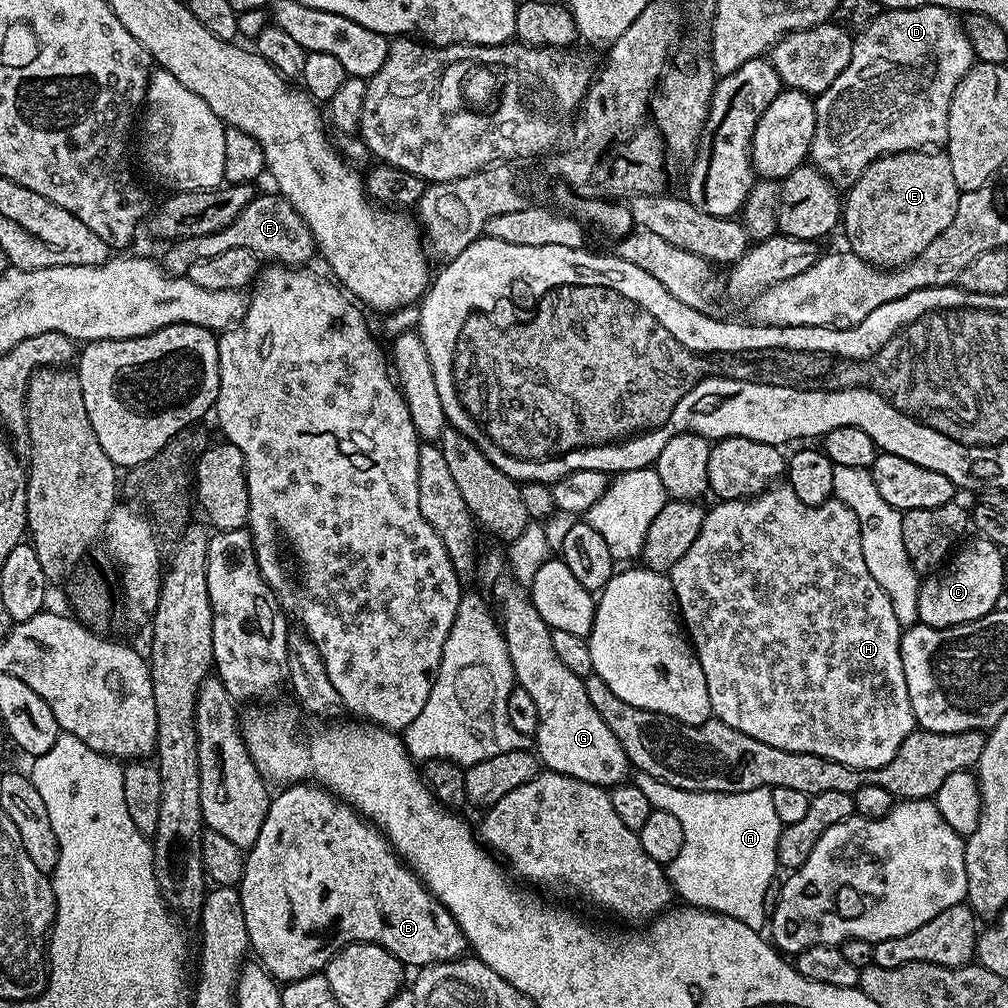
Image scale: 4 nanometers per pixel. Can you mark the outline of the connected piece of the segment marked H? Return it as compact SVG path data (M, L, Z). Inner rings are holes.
M784 482L767 488L765 492L759 492L757 496L752 496L749 500L721 500L713 505L713 508L709 507L705 511L702 530L698 534L698 538L694 538L694 546L690 546L690 550L686 550L686 554L682 554L682 558L678 558L678 562L670 573L672 595L678 609L679 619L686 629L692 651L696 653L698 662L702 666L702 674L706 674L706 690L710 690L712 716L721 720L726 726L730 726L742 734L748 734L750 738L758 738L758 742L766 742L766 746L778 746L778 750L818 754L830 758L834 762L842 762L842 766L850 766L857 770L886 766L886 762L890 762L890 758L894 758L894 754L898 754L898 746L902 746L902 742L906 742L906 738L917 727L917 723L914 718L914 710L910 706L910 694L906 690L906 674L902 670L902 654L900 653L902 629L898 618L894 618L894 606L890 606L890 598L886 594L886 590L882 590L882 586L878 586L878 582L874 582L870 570L866 570L866 558L862 558L860 527L858 526L858 518L854 518L854 510L850 510L850 506L846 506L835 498L818 506L806 506L802 502L798 502L798 494L794 494L794 490Z

